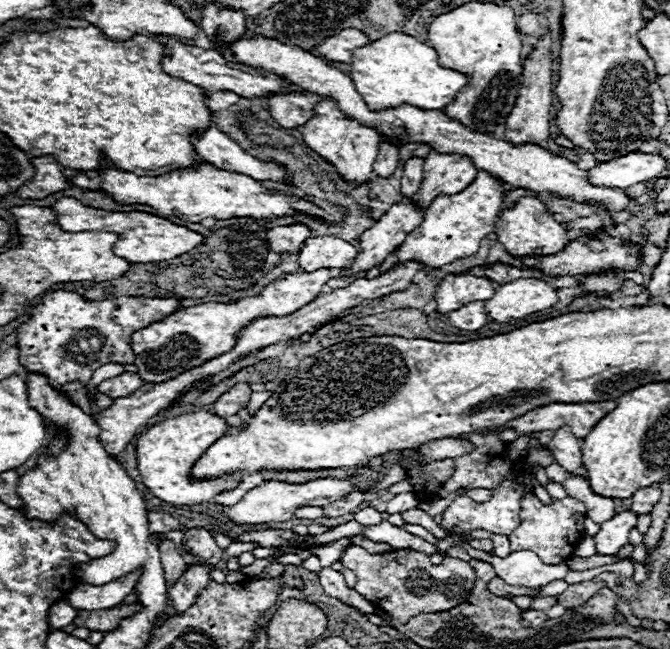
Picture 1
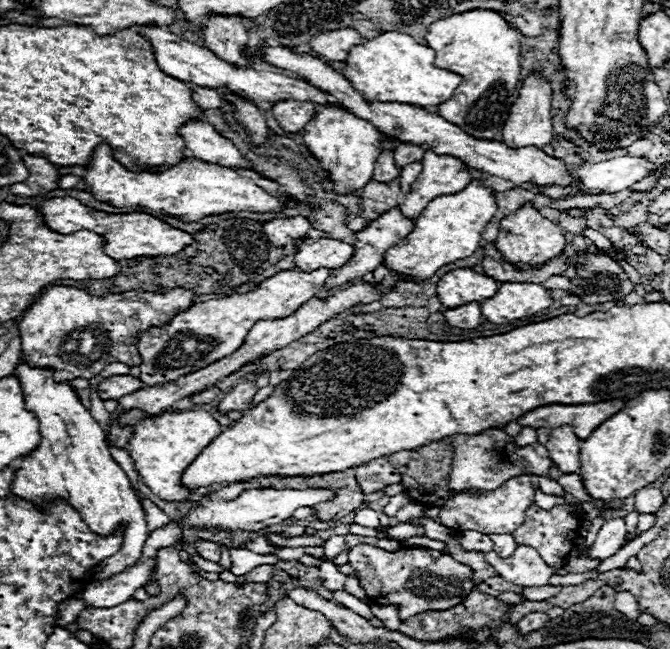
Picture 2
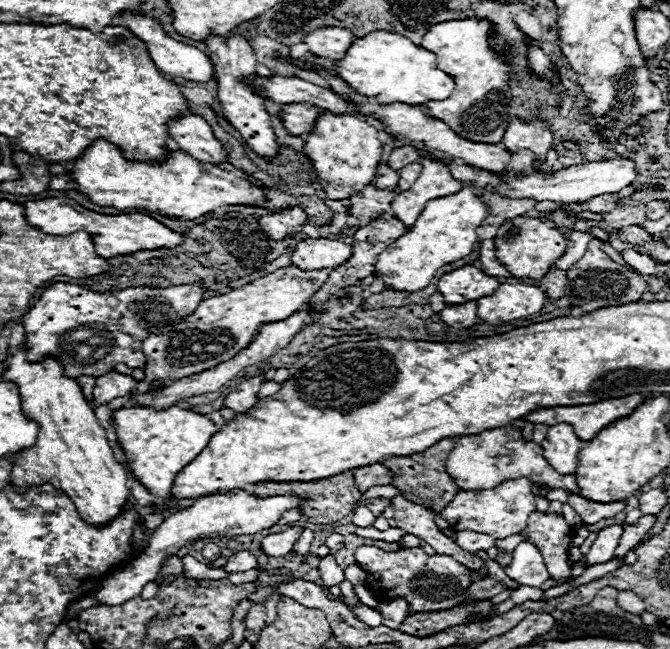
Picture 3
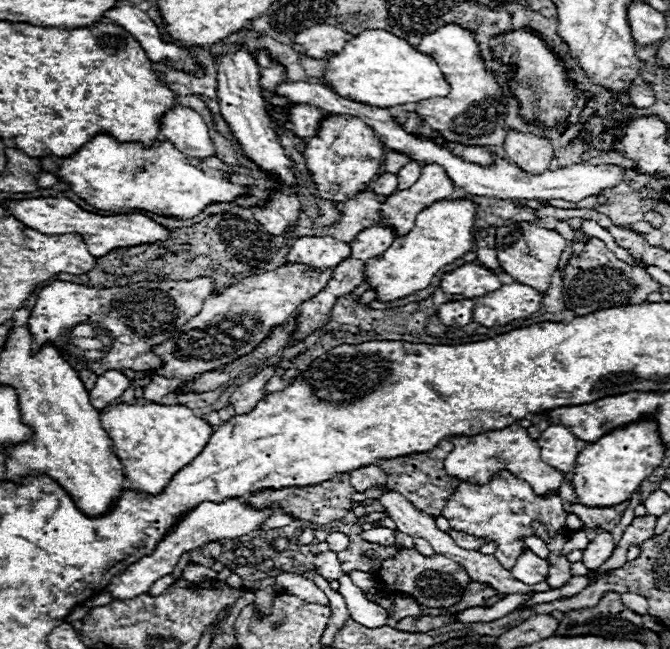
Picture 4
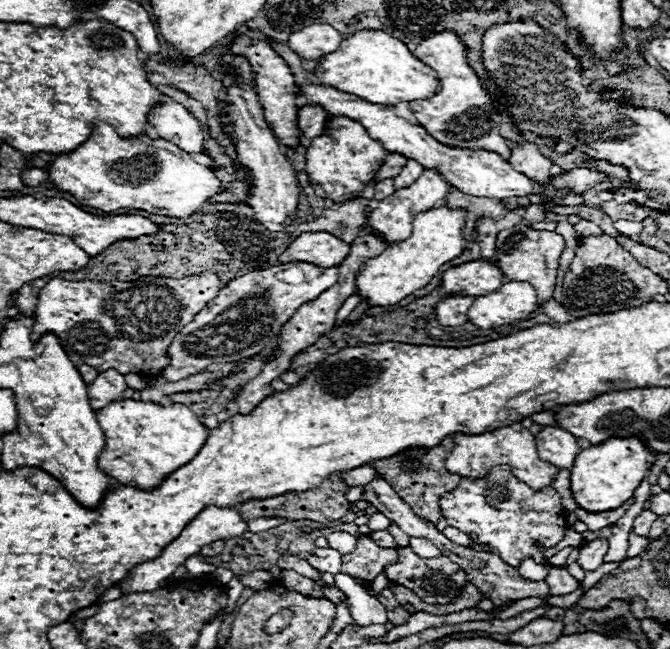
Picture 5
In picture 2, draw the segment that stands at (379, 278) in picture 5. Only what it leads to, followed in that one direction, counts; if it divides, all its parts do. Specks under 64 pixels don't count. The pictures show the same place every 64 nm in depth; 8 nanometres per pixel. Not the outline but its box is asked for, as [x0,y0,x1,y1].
[382,180,496,282]

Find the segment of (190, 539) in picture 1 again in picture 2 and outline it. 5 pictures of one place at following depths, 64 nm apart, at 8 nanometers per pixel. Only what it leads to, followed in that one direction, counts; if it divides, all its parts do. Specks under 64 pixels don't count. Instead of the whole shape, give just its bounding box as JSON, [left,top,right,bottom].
[196,540,220,562]

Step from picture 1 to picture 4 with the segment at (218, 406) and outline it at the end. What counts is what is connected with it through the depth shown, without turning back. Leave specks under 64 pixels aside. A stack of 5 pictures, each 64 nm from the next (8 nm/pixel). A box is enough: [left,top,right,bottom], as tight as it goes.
[230,366,278,414]

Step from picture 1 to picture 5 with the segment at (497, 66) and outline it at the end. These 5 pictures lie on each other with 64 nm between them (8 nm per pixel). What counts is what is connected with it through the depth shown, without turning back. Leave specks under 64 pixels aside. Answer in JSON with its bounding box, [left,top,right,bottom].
[410,32,512,162]

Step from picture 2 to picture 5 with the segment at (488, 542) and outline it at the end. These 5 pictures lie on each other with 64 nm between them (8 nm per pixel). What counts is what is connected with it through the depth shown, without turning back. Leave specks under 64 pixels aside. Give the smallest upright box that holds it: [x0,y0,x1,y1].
[442,526,474,547]

